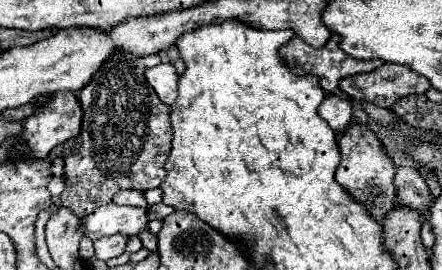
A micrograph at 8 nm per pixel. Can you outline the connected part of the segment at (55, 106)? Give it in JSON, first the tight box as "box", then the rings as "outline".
{"box":[21,91,83,159],"outline":[[[59,91],[51,97],[51,103],[47,103],[39,111],[35,111],[29,119],[25,119],[25,125],[21,131],[21,141],[25,143],[27,153],[31,153],[29,157],[45,159],[53,147],[57,147],[81,133],[81,121],[83,121],[83,109],[81,109],[77,95],[73,91]]]}

